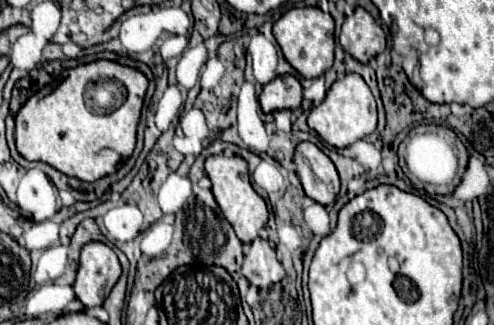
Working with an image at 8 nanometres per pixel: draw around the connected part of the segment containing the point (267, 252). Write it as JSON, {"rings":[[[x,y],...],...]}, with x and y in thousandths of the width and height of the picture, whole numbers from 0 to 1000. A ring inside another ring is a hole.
{"rings":[[[520,729],[500,766],[496,766],[496,803],[492,803],[492,846],[496,858],[516,883],[549,883],[553,871],[569,865],[577,852],[573,815],[557,791],[557,766],[540,735]]]}

